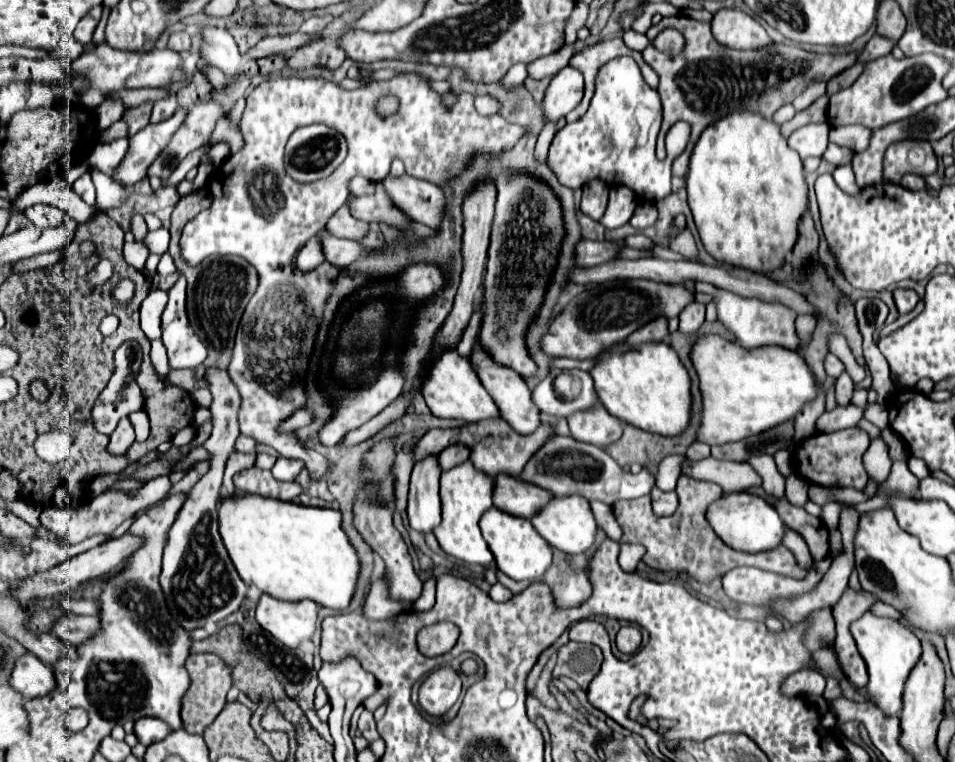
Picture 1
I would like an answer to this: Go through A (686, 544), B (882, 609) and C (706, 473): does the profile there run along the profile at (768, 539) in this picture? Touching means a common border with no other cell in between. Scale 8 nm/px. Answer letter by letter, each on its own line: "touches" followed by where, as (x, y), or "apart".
A: touches (725, 542)
B: apart
C: touches (734, 492)

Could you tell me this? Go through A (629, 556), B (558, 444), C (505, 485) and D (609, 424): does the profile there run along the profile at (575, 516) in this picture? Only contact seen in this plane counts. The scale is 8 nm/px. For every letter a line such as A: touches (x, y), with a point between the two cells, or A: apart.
A: apart
B: touches (573, 494)
C: touches (541, 507)
D: apart

